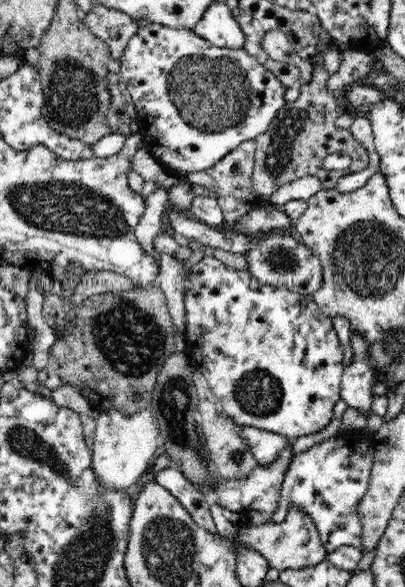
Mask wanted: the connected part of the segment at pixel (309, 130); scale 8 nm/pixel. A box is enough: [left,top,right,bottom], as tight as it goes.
[249,30,369,199]

